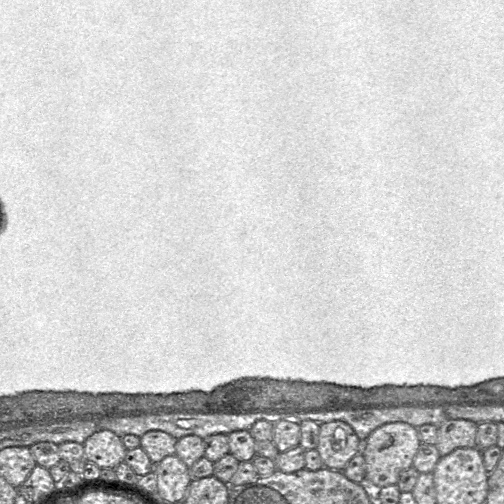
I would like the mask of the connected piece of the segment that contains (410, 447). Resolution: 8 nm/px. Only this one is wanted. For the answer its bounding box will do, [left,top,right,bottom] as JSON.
[359,422,420,488]

